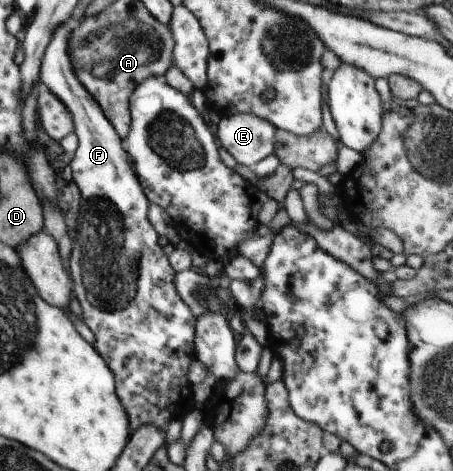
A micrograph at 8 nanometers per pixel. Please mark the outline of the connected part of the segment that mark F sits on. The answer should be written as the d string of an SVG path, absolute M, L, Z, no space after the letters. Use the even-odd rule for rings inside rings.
M70 20L55 27L39 70L41 82L72 112L74 132L78 137L78 147L71 161L71 180L75 181L81 194L77 237L72 242L69 256L73 288L82 307L82 319L95 336L94 347L100 355L109 359L108 366L117 371L116 393L121 395L125 411L129 411L129 423L133 423L133 431L145 425L155 425L157 429L167 428L172 419L183 419L196 402L188 378L189 366L196 359L196 317L191 313L191 307L177 293L174 283L176 271L159 245L159 235L149 223L150 201L131 167L131 156L126 144L117 135L115 125L104 114L98 100L77 79L69 52L69 35L73 26L74 22Z

